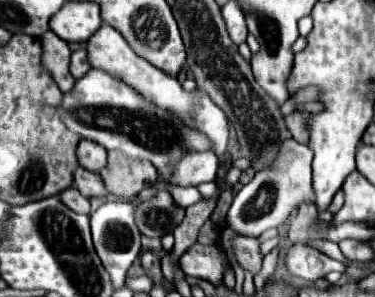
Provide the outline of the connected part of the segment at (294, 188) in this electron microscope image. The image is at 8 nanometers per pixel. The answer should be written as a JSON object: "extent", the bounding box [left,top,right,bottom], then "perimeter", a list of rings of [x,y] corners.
{"extent":[227,138,315,236],"perimeter":[[[293,138],[285,140],[277,152],[277,160],[273,160],[265,172],[257,172],[253,180],[237,192],[227,214],[227,224],[239,234],[259,236],[269,228],[281,226],[301,204],[315,204],[311,186],[311,160],[313,152],[307,144],[299,144]]]}

